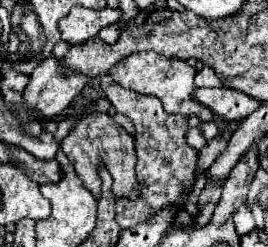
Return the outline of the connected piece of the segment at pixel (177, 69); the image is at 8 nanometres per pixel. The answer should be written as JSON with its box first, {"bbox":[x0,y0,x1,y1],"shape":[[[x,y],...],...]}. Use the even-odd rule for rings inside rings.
{"bbox":[108,51,214,121],"shape":[[[140,51],[140,53],[132,53],[124,59],[120,59],[116,65],[110,67],[108,71],[112,75],[114,81],[118,81],[118,85],[122,85],[124,89],[132,89],[140,95],[154,95],[162,101],[166,113],[172,115],[196,115],[200,121],[212,121],[214,115],[210,115],[210,111],[202,105],[198,105],[196,101],[192,101],[192,93],[194,93],[194,75],[196,69],[192,69],[186,61],[180,59],[166,59],[154,51]]]}

